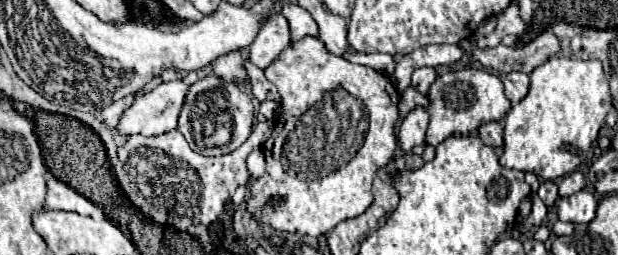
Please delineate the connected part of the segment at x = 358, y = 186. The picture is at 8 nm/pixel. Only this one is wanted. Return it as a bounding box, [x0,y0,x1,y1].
[247,36,399,236]

